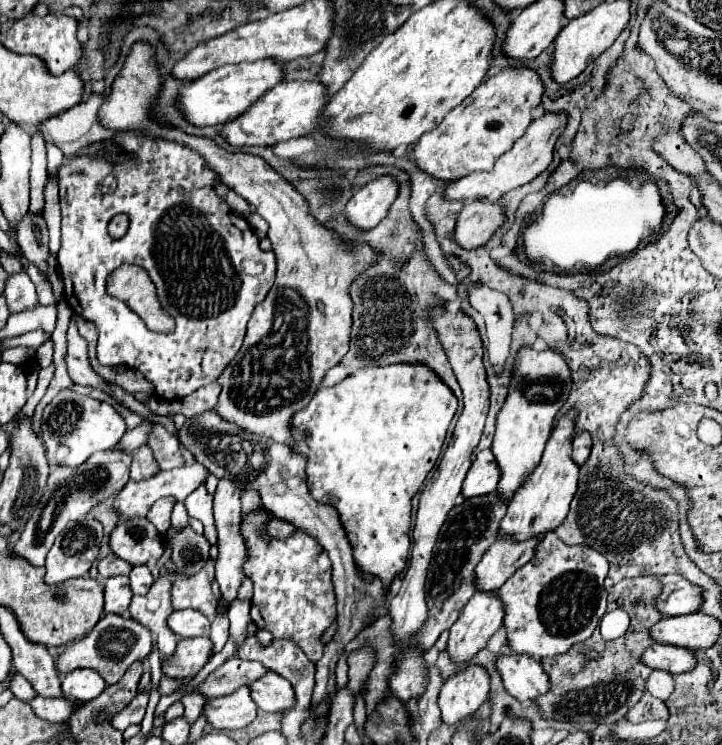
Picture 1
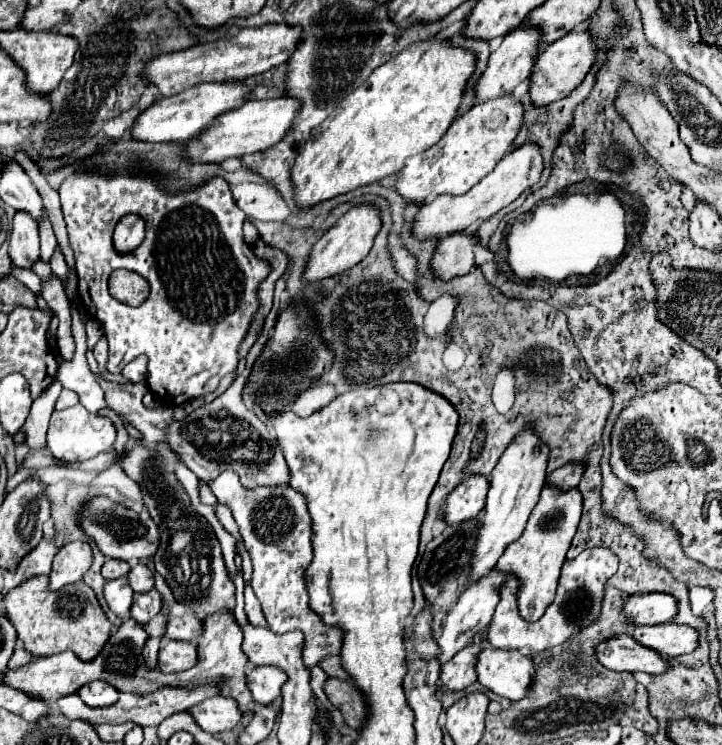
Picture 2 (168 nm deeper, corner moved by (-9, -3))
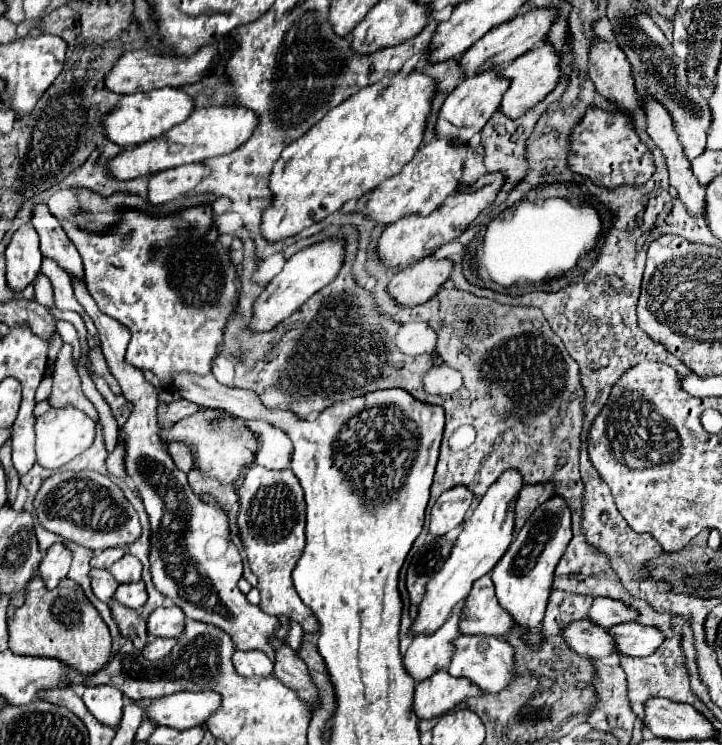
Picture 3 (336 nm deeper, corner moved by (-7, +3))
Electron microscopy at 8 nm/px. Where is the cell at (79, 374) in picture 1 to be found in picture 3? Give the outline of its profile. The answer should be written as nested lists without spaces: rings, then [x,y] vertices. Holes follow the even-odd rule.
[[[205,409],[197,411],[177,423],[173,423],[169,429],[159,427],[159,437],[165,447],[171,443],[183,443],[191,455],[197,459],[197,469],[205,477],[215,477],[223,485],[231,485],[241,473],[249,471],[253,467],[255,453],[247,447],[247,441],[255,441],[255,435],[249,427],[237,423],[235,417],[231,417],[223,409]]]

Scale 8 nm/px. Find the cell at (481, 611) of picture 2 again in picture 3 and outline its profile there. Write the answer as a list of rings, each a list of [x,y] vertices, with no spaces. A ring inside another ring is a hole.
[[[463,605],[455,607],[447,617],[447,621],[437,631],[419,633],[413,637],[413,643],[409,645],[403,657],[405,669],[413,679],[423,681],[431,673],[447,669],[447,663],[451,663],[451,655],[455,655],[453,641],[463,635],[459,631],[461,615],[463,615]]]

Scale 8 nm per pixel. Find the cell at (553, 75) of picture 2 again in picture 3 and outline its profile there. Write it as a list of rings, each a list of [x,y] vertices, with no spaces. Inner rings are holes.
[[[543,41],[541,47],[535,47],[527,53],[523,53],[519,59],[515,59],[513,63],[509,63],[507,67],[501,69],[501,75],[511,81],[509,91],[505,93],[503,101],[501,101],[501,111],[511,117],[517,119],[521,115],[525,115],[525,111],[529,111],[531,107],[535,107],[539,101],[543,101],[559,83],[563,71],[561,71],[561,55],[555,51],[555,47],[549,41]]]

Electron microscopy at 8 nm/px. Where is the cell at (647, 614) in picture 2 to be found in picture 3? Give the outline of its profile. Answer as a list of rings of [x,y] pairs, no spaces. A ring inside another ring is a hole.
[[[597,597],[589,611],[589,619],[605,629],[627,621],[637,621],[637,617],[639,617],[639,611],[635,607],[609,597]]]

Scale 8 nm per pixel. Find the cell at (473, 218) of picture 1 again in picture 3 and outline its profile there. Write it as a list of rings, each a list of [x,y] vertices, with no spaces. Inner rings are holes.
[[[427,255],[417,263],[411,263],[403,271],[399,271],[391,283],[389,293],[401,305],[419,305],[431,299],[439,287],[453,273],[455,263],[449,259],[437,259],[435,255]]]

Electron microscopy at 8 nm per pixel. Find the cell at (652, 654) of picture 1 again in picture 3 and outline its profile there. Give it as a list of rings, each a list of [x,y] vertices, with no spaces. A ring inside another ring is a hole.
[[[575,621],[563,631],[563,639],[567,645],[577,651],[579,655],[591,657],[591,659],[603,659],[609,655],[619,655],[615,639],[611,639],[609,631],[595,625],[593,621]]]

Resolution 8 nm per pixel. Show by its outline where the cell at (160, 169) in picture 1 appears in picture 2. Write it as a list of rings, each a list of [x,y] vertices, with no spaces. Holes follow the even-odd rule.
[[[95,171],[71,173],[59,189],[61,209],[67,223],[67,233],[77,261],[79,301],[103,325],[109,343],[107,371],[121,373],[121,369],[135,357],[145,353],[149,357],[149,389],[167,405],[183,405],[191,399],[207,395],[217,389],[219,381],[237,367],[237,349],[243,341],[251,317],[259,307],[257,285],[269,275],[267,261],[257,259],[241,235],[241,223],[247,215],[235,205],[231,187],[215,177],[203,187],[171,195],[163,189],[159,179],[149,175],[101,175]],[[135,213],[145,221],[145,241],[139,249],[121,255],[113,249],[113,229],[119,217]],[[115,269],[139,273],[149,283],[149,297],[139,307],[129,307],[107,295],[107,281]]]

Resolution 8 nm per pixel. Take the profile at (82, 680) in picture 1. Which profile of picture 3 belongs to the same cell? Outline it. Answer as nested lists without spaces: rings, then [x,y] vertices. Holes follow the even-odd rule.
[[[111,685],[85,687],[83,703],[97,721],[115,727],[123,715],[123,693]]]

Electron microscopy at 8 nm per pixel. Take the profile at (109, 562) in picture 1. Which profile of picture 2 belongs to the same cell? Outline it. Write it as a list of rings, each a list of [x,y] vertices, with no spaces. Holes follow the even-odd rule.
[[[107,559],[103,569],[101,569],[101,575],[105,579],[117,579],[117,577],[123,577],[129,573],[129,563],[127,561],[115,561],[115,559]]]

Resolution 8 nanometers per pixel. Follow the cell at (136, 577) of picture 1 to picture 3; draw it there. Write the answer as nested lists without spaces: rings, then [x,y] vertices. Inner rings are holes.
[[[127,553],[109,571],[115,577],[115,581],[119,581],[119,583],[133,583],[133,581],[139,581],[141,579],[141,569],[143,569],[141,561],[137,557],[133,557],[133,555]]]

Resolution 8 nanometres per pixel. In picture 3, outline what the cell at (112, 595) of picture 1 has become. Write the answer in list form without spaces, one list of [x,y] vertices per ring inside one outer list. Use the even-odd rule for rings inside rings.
[[[91,569],[89,573],[91,577],[91,587],[93,593],[103,601],[103,603],[111,603],[115,597],[115,591],[119,587],[119,583],[111,577],[111,573],[107,569]]]

